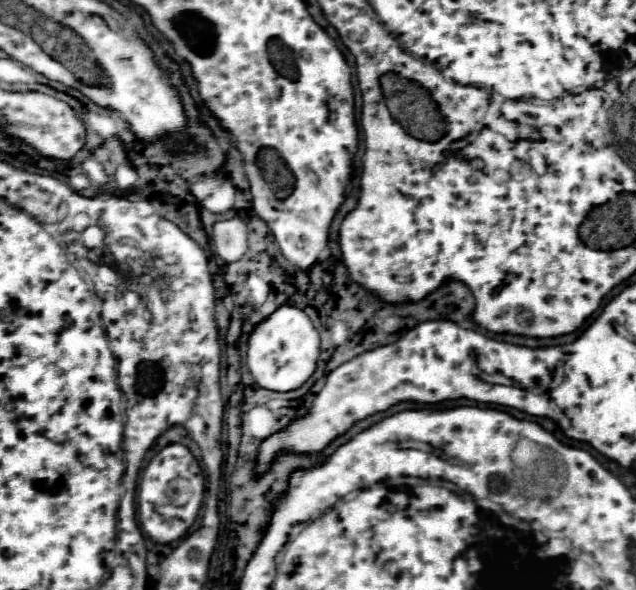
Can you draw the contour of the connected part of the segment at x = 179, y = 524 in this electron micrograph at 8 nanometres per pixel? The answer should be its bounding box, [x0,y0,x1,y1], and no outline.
[137,445,205,545]

